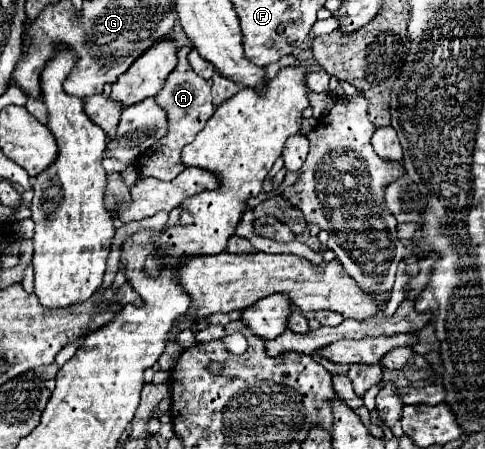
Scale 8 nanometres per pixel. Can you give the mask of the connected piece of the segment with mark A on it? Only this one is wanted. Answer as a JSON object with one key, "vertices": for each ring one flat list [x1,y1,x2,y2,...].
{"vertices":[[187,44,177,52,179,62,177,62,175,70,167,76,163,90,155,96,159,106,163,106,163,110,169,116,169,132,167,132,165,138,155,142,143,156,137,158,135,166,137,166,139,176,153,176,153,178,161,178,161,180,173,180,183,170,183,164,179,162,183,146,193,142,193,138,205,128,207,120,215,112,215,106,211,102,211,86,207,84,207,80,203,80,199,74,195,74,193,68,189,66,187,54,191,50,193,50,193,46]]}

